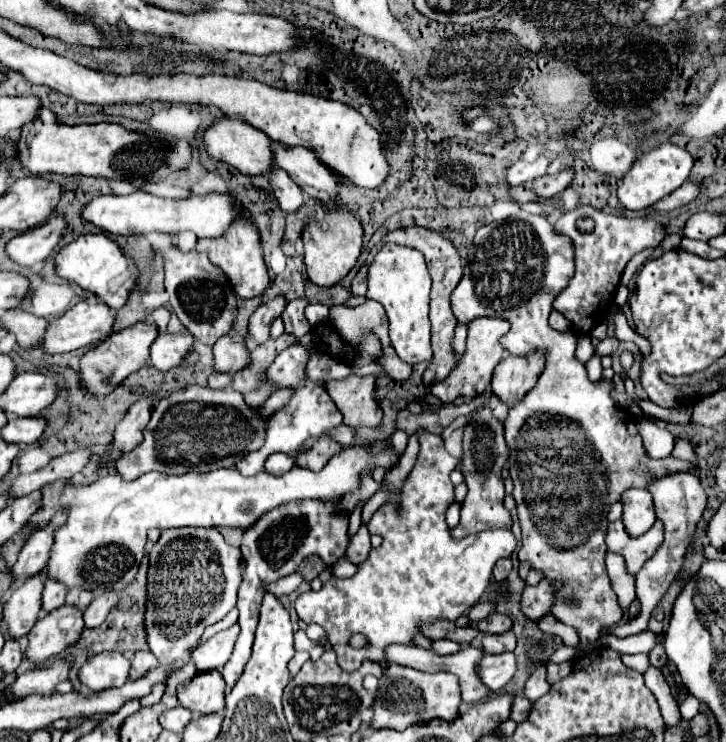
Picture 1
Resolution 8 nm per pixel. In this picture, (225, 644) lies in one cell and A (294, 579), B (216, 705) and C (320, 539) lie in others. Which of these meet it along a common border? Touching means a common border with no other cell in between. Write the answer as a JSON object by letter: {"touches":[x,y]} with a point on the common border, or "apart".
{"A":"apart","B":{"touches":[208,670]},"C":{"touches":[233,647]}}

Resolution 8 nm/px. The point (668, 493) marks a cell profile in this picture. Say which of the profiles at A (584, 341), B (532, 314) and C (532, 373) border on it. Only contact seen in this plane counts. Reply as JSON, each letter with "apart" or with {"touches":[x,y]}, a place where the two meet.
{"A":"apart","B":{"touches":[667,475]},"C":"apart"}

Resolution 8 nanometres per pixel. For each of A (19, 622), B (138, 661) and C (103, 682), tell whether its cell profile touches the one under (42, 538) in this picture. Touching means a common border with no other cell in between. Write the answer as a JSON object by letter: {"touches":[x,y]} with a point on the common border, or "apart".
{"A":{"touches":[34,574]},"B":"apart","C":"apart"}

